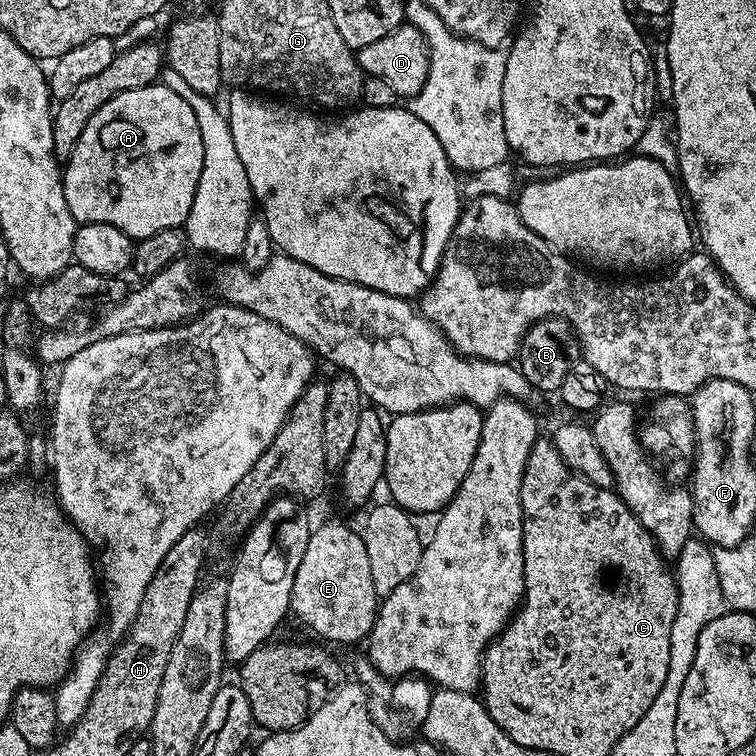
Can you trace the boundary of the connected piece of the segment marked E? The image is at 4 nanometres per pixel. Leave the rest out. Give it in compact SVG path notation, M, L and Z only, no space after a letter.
M332 520L313 531L310 542L306 546L306 554L302 554L302 562L298 562L298 570L294 574L294 590L292 591L293 617L297 616L312 632L317 632L324 642L333 640L336 644L356 644L367 641L372 631L378 611L378 597L374 590L374 577L370 575L370 557L366 554L364 537L348 524L339 524Z

